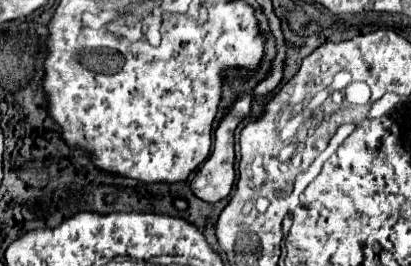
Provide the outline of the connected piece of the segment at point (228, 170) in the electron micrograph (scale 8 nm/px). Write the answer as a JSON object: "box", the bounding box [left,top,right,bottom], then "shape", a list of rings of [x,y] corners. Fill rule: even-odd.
{"box":[190,92,252,202],"shape":[[[242,92],[230,106],[230,110],[222,116],[218,128],[216,128],[216,140],[214,140],[214,148],[212,148],[212,154],[210,158],[202,164],[202,168],[196,172],[196,176],[192,178],[190,182],[190,188],[192,192],[206,200],[206,202],[218,202],[222,198],[226,198],[232,190],[232,184],[234,184],[234,130],[236,126],[242,122],[242,118],[248,116],[250,112],[250,102],[252,102],[252,94],[250,92]]]}

